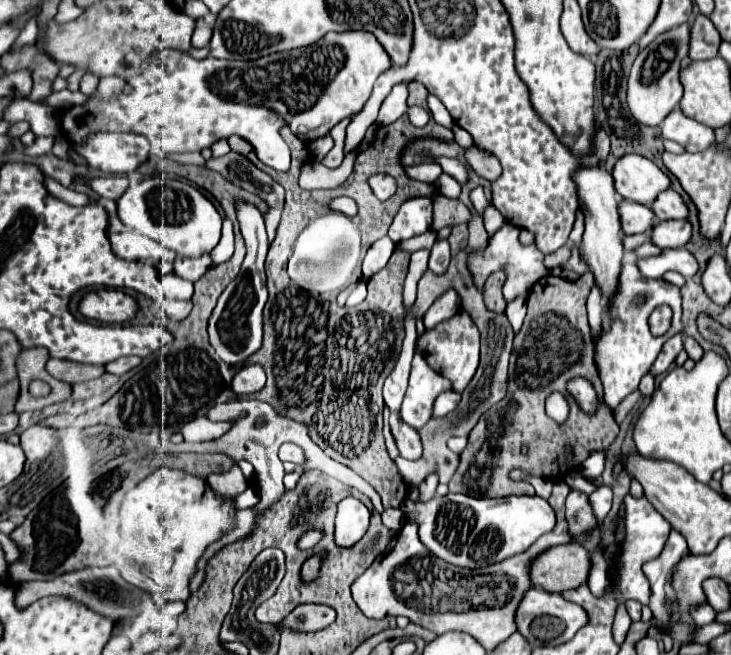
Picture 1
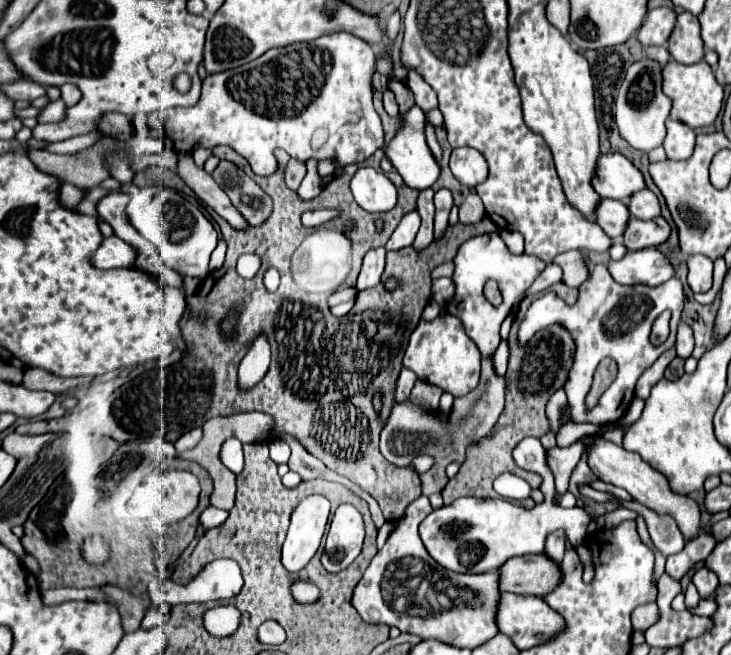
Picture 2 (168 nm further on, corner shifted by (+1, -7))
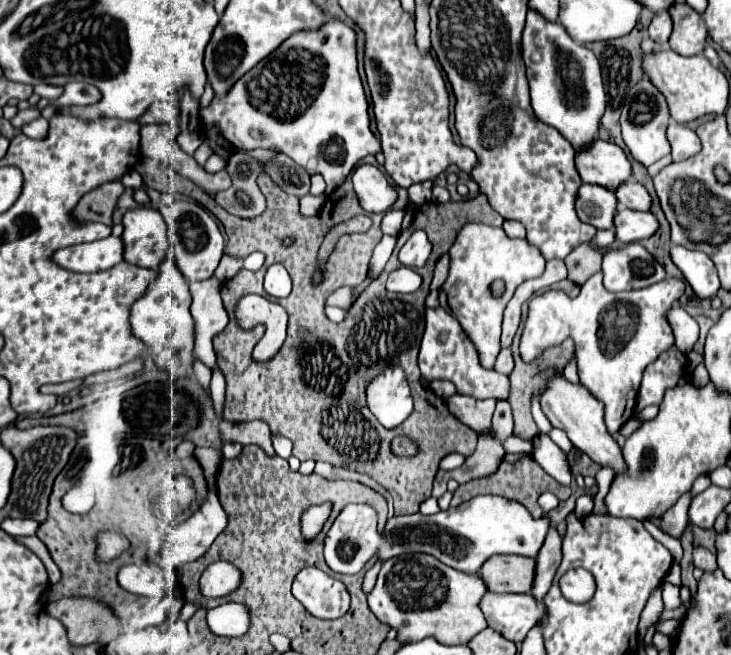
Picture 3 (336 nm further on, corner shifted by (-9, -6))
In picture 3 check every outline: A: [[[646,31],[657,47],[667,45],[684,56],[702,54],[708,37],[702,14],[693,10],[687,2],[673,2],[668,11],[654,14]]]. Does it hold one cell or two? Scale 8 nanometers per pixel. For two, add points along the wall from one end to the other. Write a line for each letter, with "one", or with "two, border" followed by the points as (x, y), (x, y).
A: two, border (668, 11), (671, 15), (671, 32), (667, 44)

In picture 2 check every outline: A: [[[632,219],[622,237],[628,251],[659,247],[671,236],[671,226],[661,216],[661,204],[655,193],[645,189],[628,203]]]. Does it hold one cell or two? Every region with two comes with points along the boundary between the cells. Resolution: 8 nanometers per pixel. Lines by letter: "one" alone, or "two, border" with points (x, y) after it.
A: two, border (660, 218), (649, 220), (632, 219)

